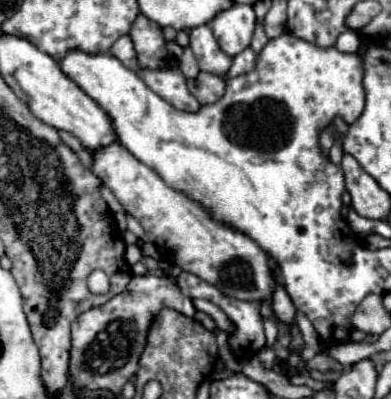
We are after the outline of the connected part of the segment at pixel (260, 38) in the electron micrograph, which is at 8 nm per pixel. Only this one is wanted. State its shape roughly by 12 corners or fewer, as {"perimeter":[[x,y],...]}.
{"perimeter":[[258,21],[250,47],[258,53],[268,43],[264,25]]}

